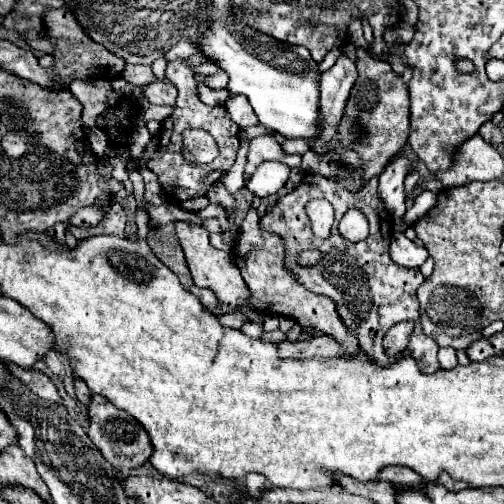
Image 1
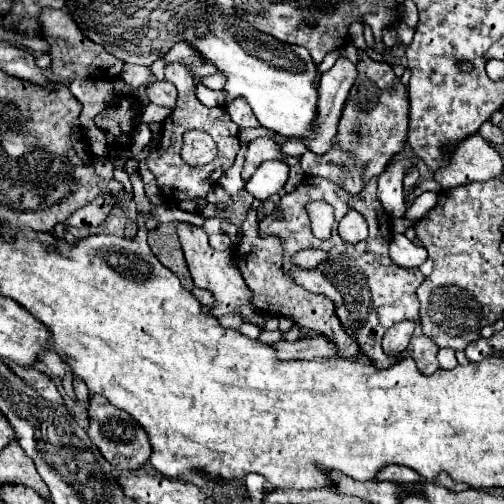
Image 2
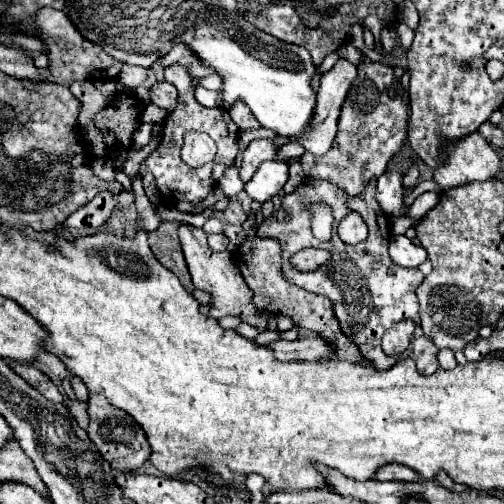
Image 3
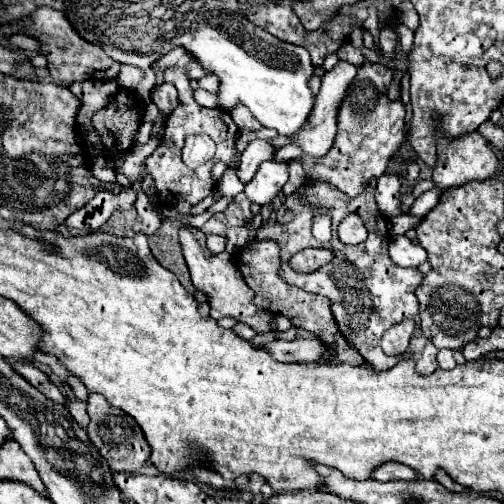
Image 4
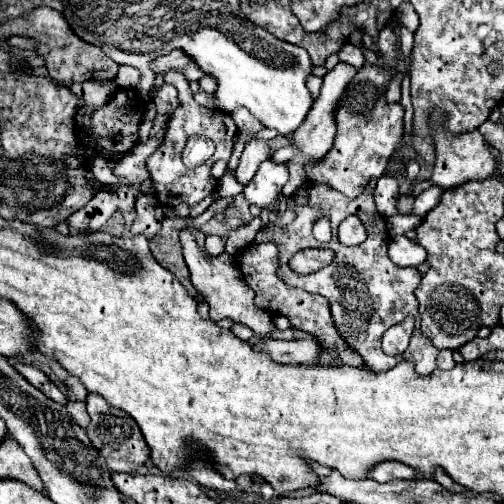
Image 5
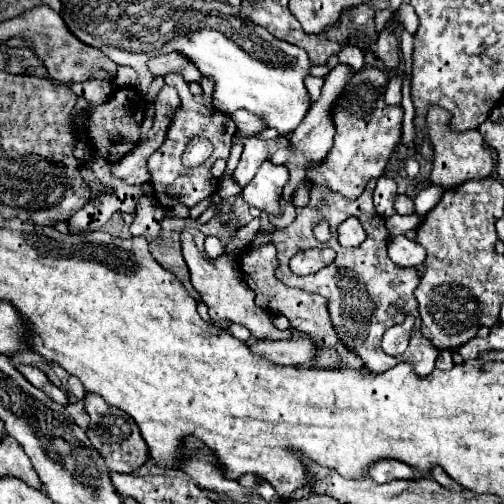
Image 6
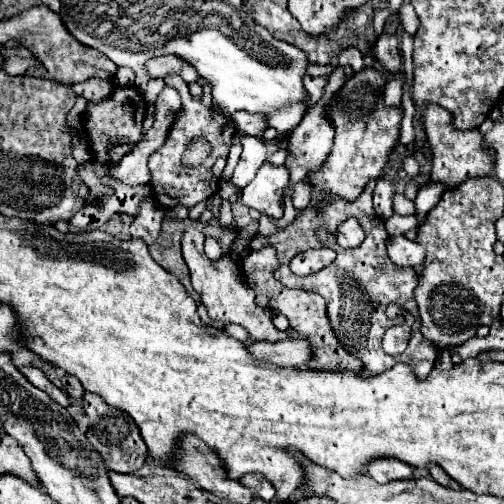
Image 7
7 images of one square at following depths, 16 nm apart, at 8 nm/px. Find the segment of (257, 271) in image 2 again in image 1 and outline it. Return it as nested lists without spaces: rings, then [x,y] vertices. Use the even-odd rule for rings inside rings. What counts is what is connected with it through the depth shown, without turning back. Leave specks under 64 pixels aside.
[[[254,208],[248,210],[248,216],[242,222],[240,232],[242,232],[240,240],[234,246],[234,260],[242,272],[242,278],[246,280],[246,284],[252,292],[252,298],[250,298],[252,308],[256,308],[258,312],[270,314],[270,316],[288,316],[304,328],[318,330],[318,332],[334,338],[342,346],[342,352],[344,352],[342,356],[354,358],[356,350],[358,350],[358,340],[352,332],[348,332],[344,328],[344,322],[340,320],[340,316],[336,316],[336,304],[332,304],[332,300],[328,300],[326,296],[312,294],[304,286],[296,284],[296,278],[282,264],[284,242],[280,240],[280,236],[272,236],[270,232],[260,232],[258,212]]]

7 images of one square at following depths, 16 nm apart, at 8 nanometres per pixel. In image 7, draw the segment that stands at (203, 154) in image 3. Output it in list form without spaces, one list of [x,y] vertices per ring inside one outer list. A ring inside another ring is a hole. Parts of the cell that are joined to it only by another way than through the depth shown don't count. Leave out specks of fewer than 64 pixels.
[[[194,140],[194,142],[186,148],[182,160],[184,160],[188,166],[196,166],[196,164],[200,164],[200,162],[206,160],[208,152],[210,152],[210,148],[208,148],[208,144],[204,144],[204,140]]]

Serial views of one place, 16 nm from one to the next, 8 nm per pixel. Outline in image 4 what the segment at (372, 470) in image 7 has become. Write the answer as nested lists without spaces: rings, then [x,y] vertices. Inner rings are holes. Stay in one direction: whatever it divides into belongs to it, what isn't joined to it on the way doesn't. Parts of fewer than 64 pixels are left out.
[[[380,464],[376,472],[372,472],[372,478],[378,482],[388,482],[388,480],[416,480],[418,474],[412,472],[412,468],[404,464]]]

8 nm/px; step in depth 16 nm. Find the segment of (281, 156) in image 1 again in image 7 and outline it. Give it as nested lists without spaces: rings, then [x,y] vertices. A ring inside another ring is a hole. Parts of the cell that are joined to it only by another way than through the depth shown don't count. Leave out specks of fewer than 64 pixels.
[[[236,134],[240,138],[240,144],[242,144],[242,156],[240,156],[240,162],[230,178],[232,186],[236,188],[244,188],[250,184],[250,180],[256,176],[258,168],[264,164],[264,158],[266,158],[266,144],[260,142],[260,140],[254,140],[250,136],[242,136],[242,134]]]

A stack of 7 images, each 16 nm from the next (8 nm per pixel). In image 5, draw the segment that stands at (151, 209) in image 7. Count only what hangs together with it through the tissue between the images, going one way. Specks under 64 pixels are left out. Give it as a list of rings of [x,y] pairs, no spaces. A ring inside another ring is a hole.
[[[140,194],[138,202],[136,202],[136,220],[134,224],[130,226],[130,232],[136,236],[136,234],[142,234],[146,236],[148,240],[152,240],[158,230],[160,230],[160,222],[164,218],[164,212],[156,212],[158,210],[158,202],[156,198],[152,196],[144,196]]]

